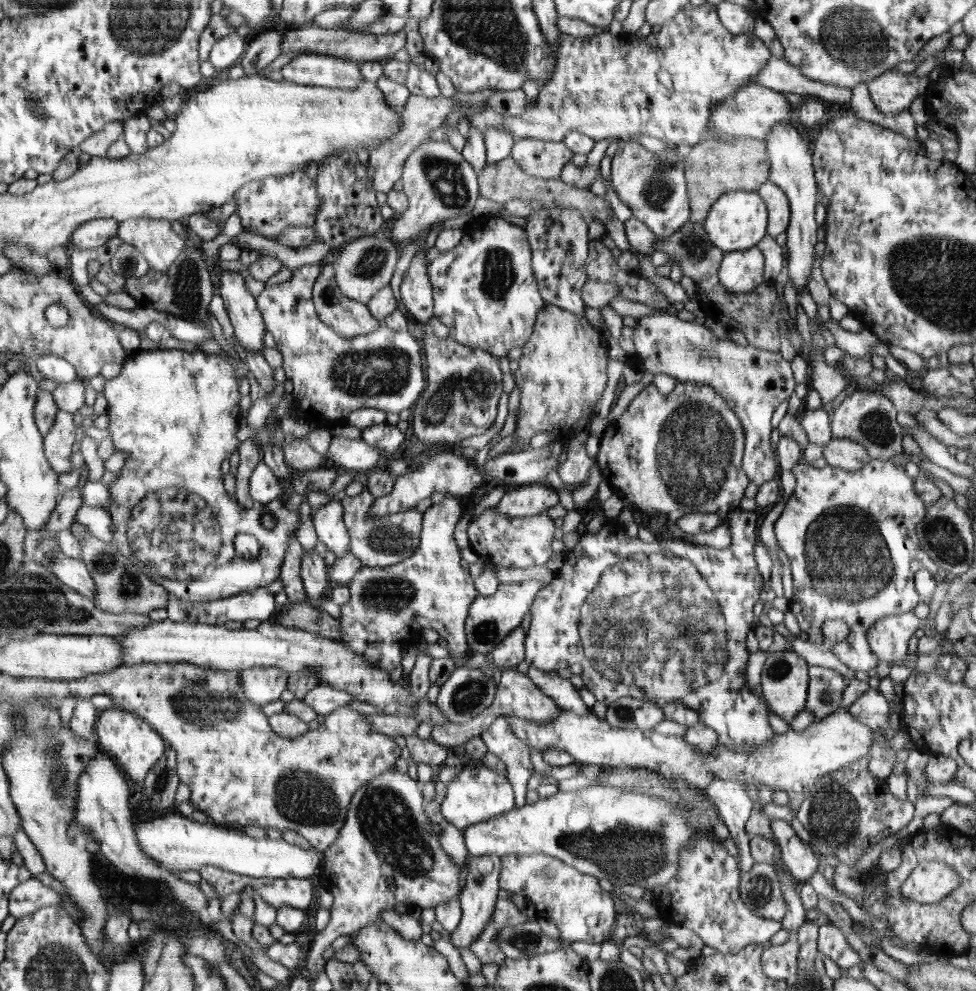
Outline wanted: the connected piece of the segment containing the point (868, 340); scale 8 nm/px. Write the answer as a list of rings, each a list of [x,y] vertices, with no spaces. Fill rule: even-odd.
[[[828,319],[825,322],[826,330],[830,330],[835,337],[835,344],[838,348],[841,348],[848,355],[858,357],[862,359],[863,357],[871,357],[871,347],[879,341],[877,334],[872,334],[870,330],[865,327],[859,333],[850,332],[848,330],[842,329],[838,325],[838,321],[834,319]]]

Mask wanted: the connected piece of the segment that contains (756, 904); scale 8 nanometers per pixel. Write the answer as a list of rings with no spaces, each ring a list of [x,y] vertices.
[[[753,863],[750,870],[741,872],[739,893],[743,902],[759,918],[780,922],[788,912],[782,889],[772,863]]]

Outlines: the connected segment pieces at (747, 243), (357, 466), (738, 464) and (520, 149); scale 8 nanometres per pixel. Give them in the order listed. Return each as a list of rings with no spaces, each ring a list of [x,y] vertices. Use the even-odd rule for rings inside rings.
[[[734,190],[718,199],[702,226],[720,250],[731,253],[755,248],[767,234],[769,216],[767,204],[757,191]]]
[[[336,436],[330,440],[326,457],[333,460],[339,469],[364,471],[374,468],[378,459],[386,458],[386,454],[362,439]]]
[[[678,381],[668,394],[662,394],[653,383],[644,387],[628,404],[620,418],[600,441],[595,464],[600,468],[602,478],[610,484],[615,494],[625,502],[634,504],[646,514],[666,514],[668,527],[664,535],[674,540],[680,538],[686,543],[709,546],[715,549],[726,549],[730,546],[729,526],[725,520],[731,510],[738,509],[740,498],[751,479],[746,478],[743,470],[743,454],[746,448],[746,432],[742,420],[730,407],[727,399],[712,386],[695,382]],[[690,513],[717,514],[723,523],[718,529],[693,535],[682,532],[678,521]]]
[[[522,138],[515,140],[511,158],[529,176],[559,179],[562,170],[571,161],[573,153],[564,142],[540,141]]]

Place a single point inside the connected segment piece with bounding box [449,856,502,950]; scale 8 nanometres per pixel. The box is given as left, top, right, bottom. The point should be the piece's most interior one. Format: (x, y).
(480, 890)

